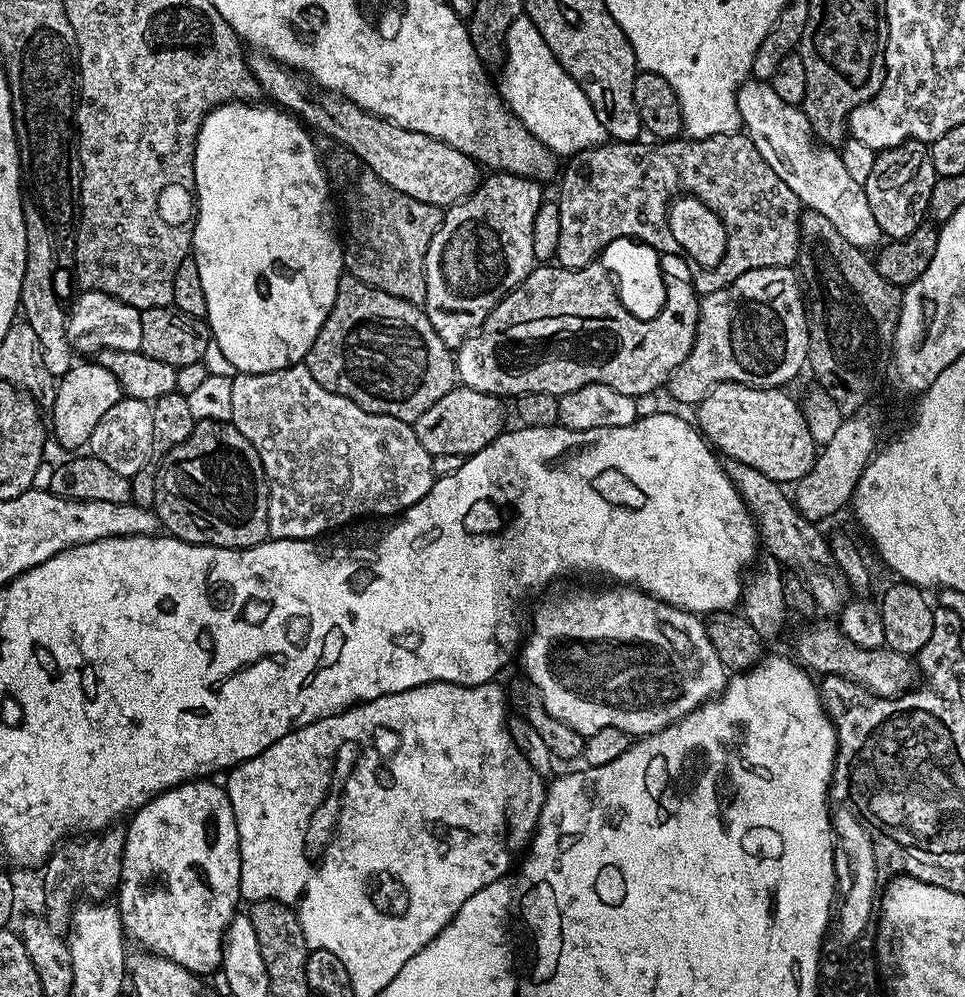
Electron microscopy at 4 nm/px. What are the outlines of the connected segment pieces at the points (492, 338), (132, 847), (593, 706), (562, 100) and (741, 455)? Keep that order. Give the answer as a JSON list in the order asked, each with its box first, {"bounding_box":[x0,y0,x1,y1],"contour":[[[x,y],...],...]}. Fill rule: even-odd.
[{"bounding_box":[454,260,697,398],"contour":[[[595,260],[581,269],[561,268],[557,264],[540,264],[532,269],[531,274],[529,274],[515,290],[508,292],[507,295],[496,304],[494,310],[484,319],[475,334],[468,336],[463,343],[457,345],[454,354],[456,357],[457,377],[463,384],[463,387],[482,390],[486,394],[499,396],[501,398],[507,398],[507,396],[509,396],[509,398],[515,398],[527,392],[541,392],[542,394],[554,394],[555,396],[561,397],[570,394],[570,390],[578,390],[587,384],[605,384],[614,390],[618,390],[618,394],[626,394],[633,398],[648,396],[655,388],[663,389],[665,385],[667,385],[668,380],[671,379],[672,371],[684,361],[686,354],[690,354],[692,341],[696,339],[697,318],[694,316],[684,318],[681,315],[674,314],[672,309],[667,306],[662,309],[661,313],[653,320],[646,321],[640,325],[633,325],[634,328],[630,329],[629,332],[623,332],[624,323],[629,323],[632,319],[632,315],[626,310],[618,296],[618,289],[613,276],[603,267],[601,261]],[[579,316],[596,316],[596,324],[600,328],[594,328],[584,320],[576,320]],[[608,340],[616,340],[616,345],[613,346],[612,353],[610,353],[609,356]]]},{"bounding_box":[118,778,241,974],"contour":[[[208,778],[190,780],[186,784],[180,784],[177,788],[170,788],[167,792],[156,795],[148,804],[142,807],[131,817],[132,824],[127,825],[126,846],[122,858],[122,874],[118,885],[118,907],[120,920],[124,924],[124,934],[129,941],[137,940],[141,949],[147,950],[157,956],[164,956],[170,962],[182,966],[186,970],[197,974],[212,972],[221,967],[224,962],[224,934],[228,931],[228,924],[232,917],[237,915],[236,903],[241,903],[240,894],[240,839],[238,838],[238,826],[234,822],[234,810],[230,806],[230,798],[223,787],[220,788]]]},{"bounding_box":[518,586,730,738],"contour":[[[604,586],[608,588],[580,588],[577,592],[568,592],[565,596],[556,596],[553,600],[544,600],[536,608],[532,616],[532,633],[527,633],[522,647],[518,652],[518,664],[524,667],[523,675],[528,683],[536,688],[546,710],[558,722],[566,722],[576,732],[582,733],[584,737],[594,734],[598,730],[613,728],[614,730],[626,730],[629,736],[639,738],[648,736],[651,732],[661,732],[666,726],[676,724],[682,717],[700,707],[701,704],[720,695],[724,691],[725,684],[730,676],[723,662],[714,654],[714,646],[710,646],[710,638],[704,629],[705,621],[697,613],[684,612],[680,608],[670,606],[650,593],[642,591],[641,588],[631,586]]]},{"bounding_box":[498,18,590,158],"contour":[[[521,18],[513,22],[513,24],[510,26],[510,30],[506,34],[506,42],[504,43],[504,58],[505,61],[510,65],[516,64],[520,60],[520,72],[508,72],[505,74],[504,77],[501,78],[500,84],[498,80],[498,91],[501,96],[504,97],[504,103],[508,105],[508,109],[510,109],[515,116],[517,116],[518,119],[520,119],[521,122],[526,126],[526,130],[528,132],[534,133],[534,135],[539,138],[539,140],[546,145],[546,147],[551,150],[557,157],[564,158],[569,155],[570,150],[573,153],[577,153],[583,150],[583,148],[589,147],[590,140],[588,140],[588,120],[590,124],[590,116],[587,111],[580,112],[580,104],[582,108],[582,97],[579,93],[579,91],[571,90],[572,92],[559,92],[558,89],[556,89],[556,72],[558,76],[558,65],[555,60],[551,59],[549,56],[549,53],[547,51],[542,50],[542,44],[541,41],[538,39],[535,28],[531,27],[529,24],[529,21],[527,19]]]},{"bounding_box":[695,384,818,486],"contour":[[[717,384],[695,405],[695,423],[713,449],[727,459],[762,470],[766,478],[776,480],[781,486],[791,485],[818,462],[818,445],[811,437],[803,407],[784,392],[787,391],[779,387]]]}]

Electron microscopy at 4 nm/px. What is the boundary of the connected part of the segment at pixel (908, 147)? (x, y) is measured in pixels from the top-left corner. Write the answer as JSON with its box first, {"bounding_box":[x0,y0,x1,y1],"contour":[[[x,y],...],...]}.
{"bounding_box":[864,140,938,241],"contour":[[[904,140],[898,146],[885,148],[877,155],[874,170],[864,183],[866,202],[874,210],[874,222],[889,241],[905,240],[925,223],[928,203],[938,177],[929,145],[922,140]]]}

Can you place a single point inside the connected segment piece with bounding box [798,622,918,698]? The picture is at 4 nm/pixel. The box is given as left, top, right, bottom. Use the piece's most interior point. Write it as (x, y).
(885, 672)

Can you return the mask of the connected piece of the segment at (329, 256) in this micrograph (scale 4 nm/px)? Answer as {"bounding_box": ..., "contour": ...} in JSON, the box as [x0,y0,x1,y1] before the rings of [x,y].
{"bounding_box":[190,102,346,374],"contour":[[[237,102],[218,106],[213,112],[208,113],[196,135],[196,149],[194,150],[196,215],[192,226],[190,256],[198,266],[198,278],[202,278],[202,290],[206,294],[208,307],[206,323],[211,339],[214,341],[215,351],[217,348],[236,367],[237,373],[266,374],[301,363],[307,357],[310,346],[314,346],[314,338],[318,338],[318,330],[322,330],[334,306],[340,278],[346,272],[342,240],[341,237],[338,238],[332,233],[332,216],[328,213],[330,181],[326,175],[325,165],[321,157],[320,160],[316,157],[316,148],[308,135],[310,135],[309,129],[291,112],[279,106],[269,106],[264,102]]]}

